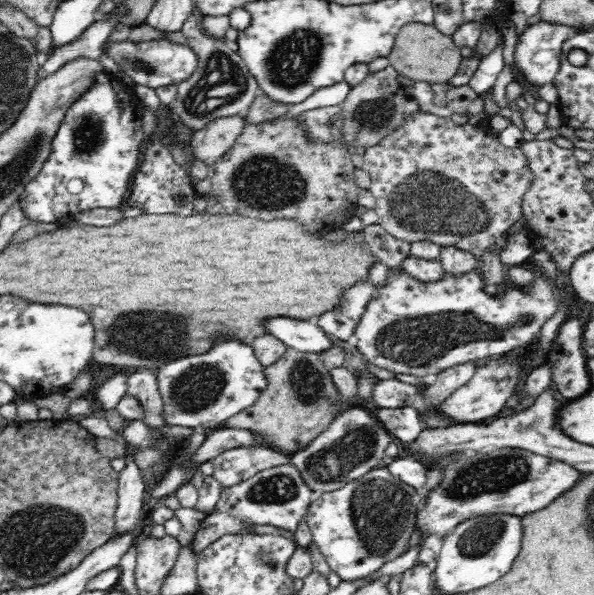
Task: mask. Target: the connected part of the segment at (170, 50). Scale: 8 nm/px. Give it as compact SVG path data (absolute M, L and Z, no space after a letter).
M125 39L122 41L108 40L106 44L106 56L116 65L116 71L123 72L127 78L131 78L135 85L156 90L163 86L176 86L191 78L197 64L199 53L195 53L189 45L171 43L167 39L134 42Z

